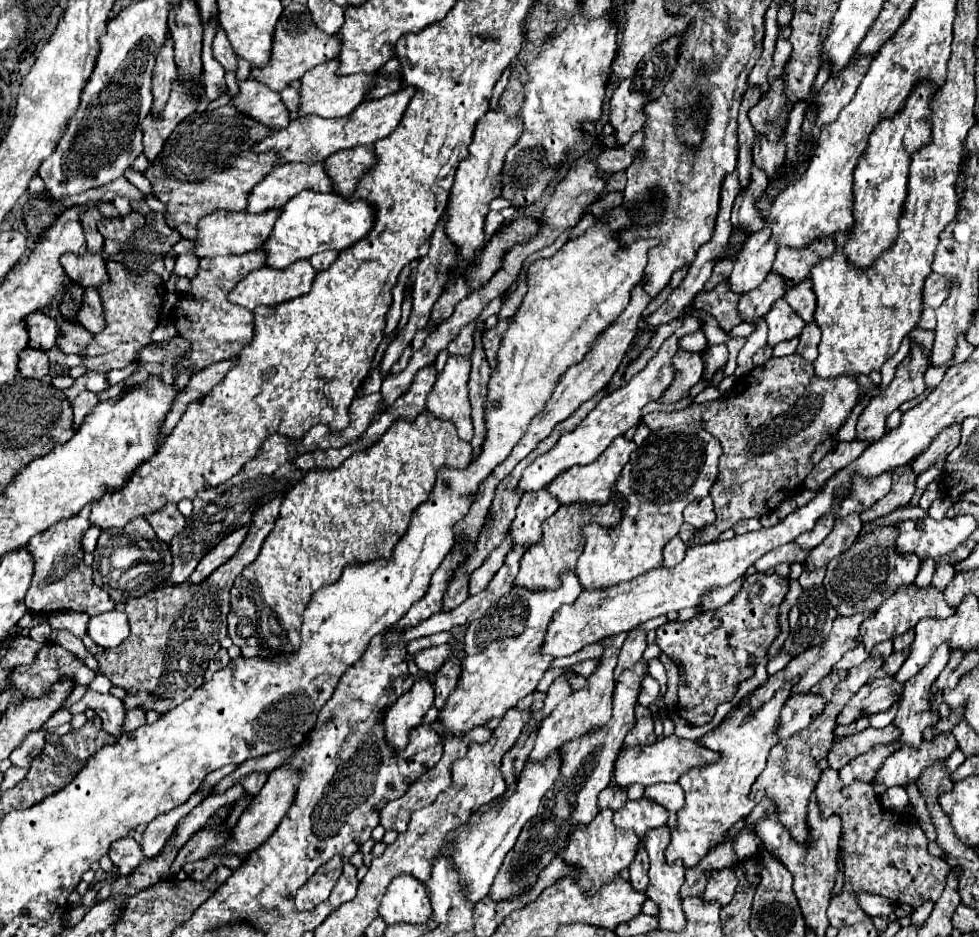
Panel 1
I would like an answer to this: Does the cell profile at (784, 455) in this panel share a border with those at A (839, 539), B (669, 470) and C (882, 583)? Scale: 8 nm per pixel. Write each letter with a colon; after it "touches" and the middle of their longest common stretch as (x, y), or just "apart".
A: apart
B: touches (720, 454)
C: apart

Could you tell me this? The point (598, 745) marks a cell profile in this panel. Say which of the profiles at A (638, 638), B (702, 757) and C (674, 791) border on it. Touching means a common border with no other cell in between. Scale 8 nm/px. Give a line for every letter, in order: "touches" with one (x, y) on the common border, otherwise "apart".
A: touches (628, 667)
B: touches (614, 764)
C: apart

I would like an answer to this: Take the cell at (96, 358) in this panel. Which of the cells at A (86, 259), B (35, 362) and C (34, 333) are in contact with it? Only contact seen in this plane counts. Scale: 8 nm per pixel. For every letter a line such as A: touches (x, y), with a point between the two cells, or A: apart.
A: touches (107, 275)
B: apart
C: apart

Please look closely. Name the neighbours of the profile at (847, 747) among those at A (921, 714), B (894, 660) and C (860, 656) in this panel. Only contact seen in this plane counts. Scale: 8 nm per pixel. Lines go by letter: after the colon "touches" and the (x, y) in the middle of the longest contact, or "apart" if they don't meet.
A: touches (897, 730)
B: apart
C: apart

